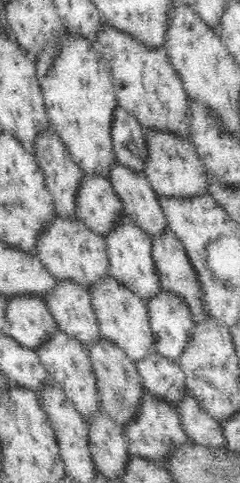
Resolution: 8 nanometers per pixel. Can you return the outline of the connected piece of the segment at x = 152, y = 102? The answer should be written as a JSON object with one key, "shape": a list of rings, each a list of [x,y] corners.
{"shape":[[[105,23],[98,30],[96,45],[112,73],[119,106],[136,117],[145,128],[162,130],[189,140],[189,94],[185,92],[182,79],[171,64],[165,47],[147,48],[133,36]]]}

